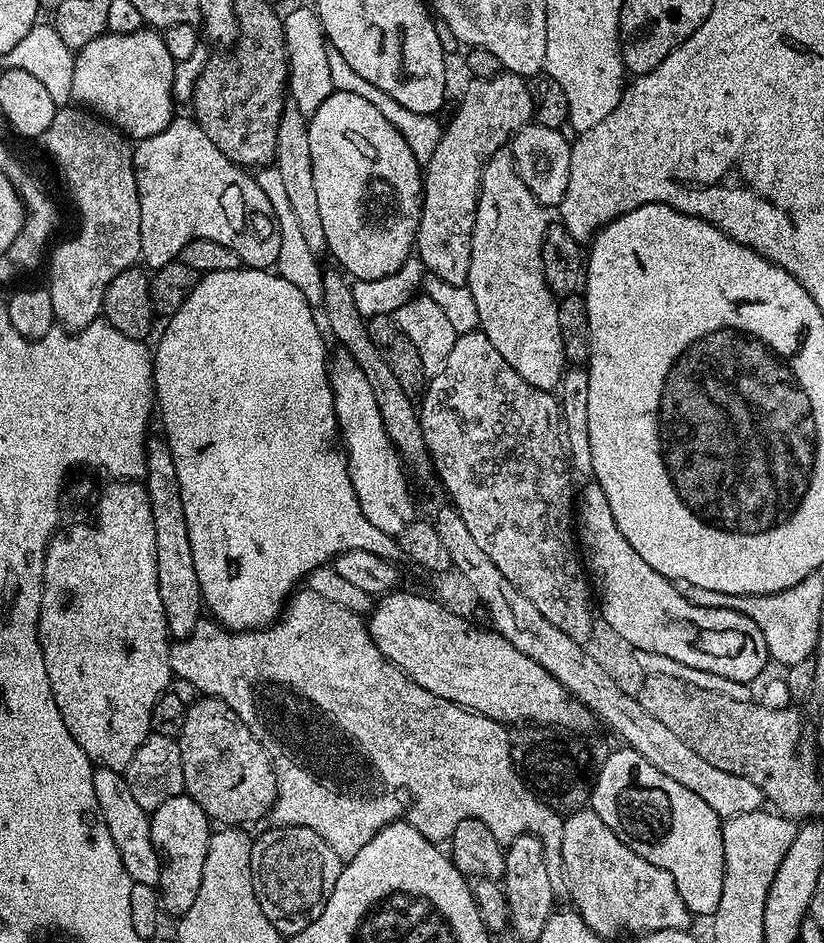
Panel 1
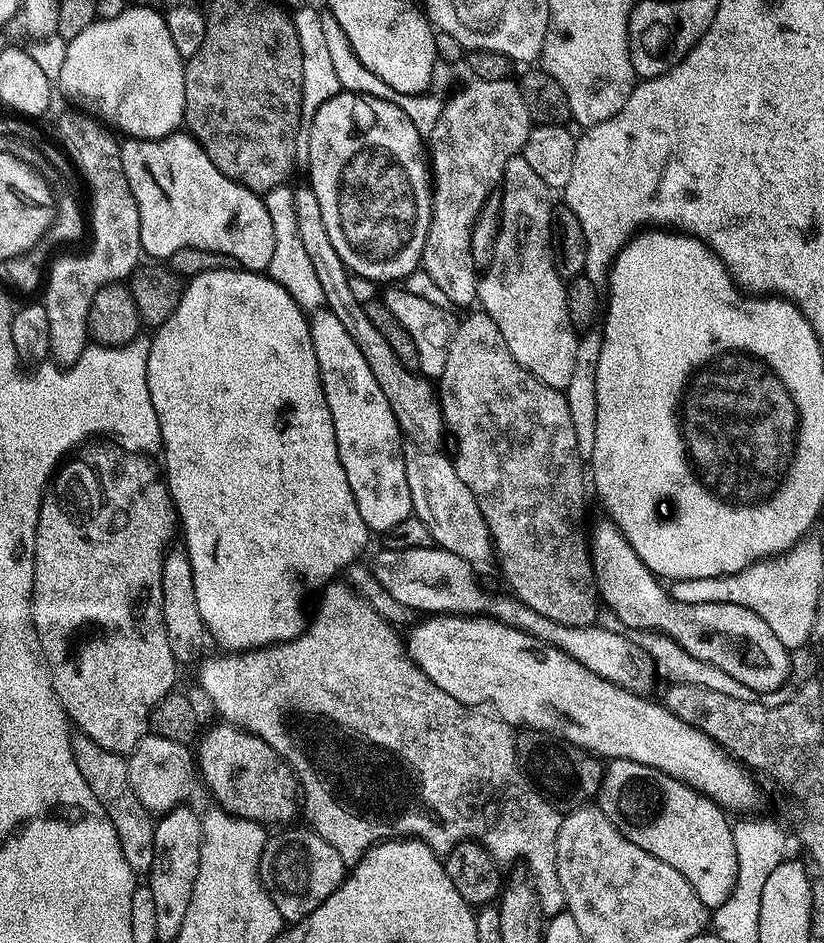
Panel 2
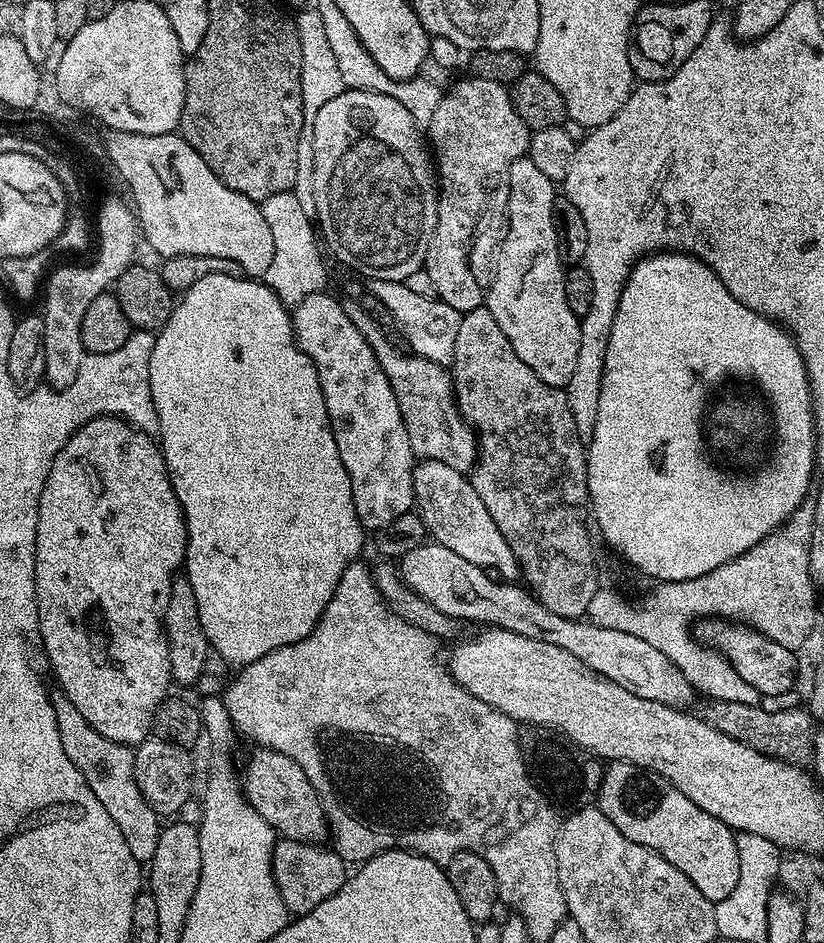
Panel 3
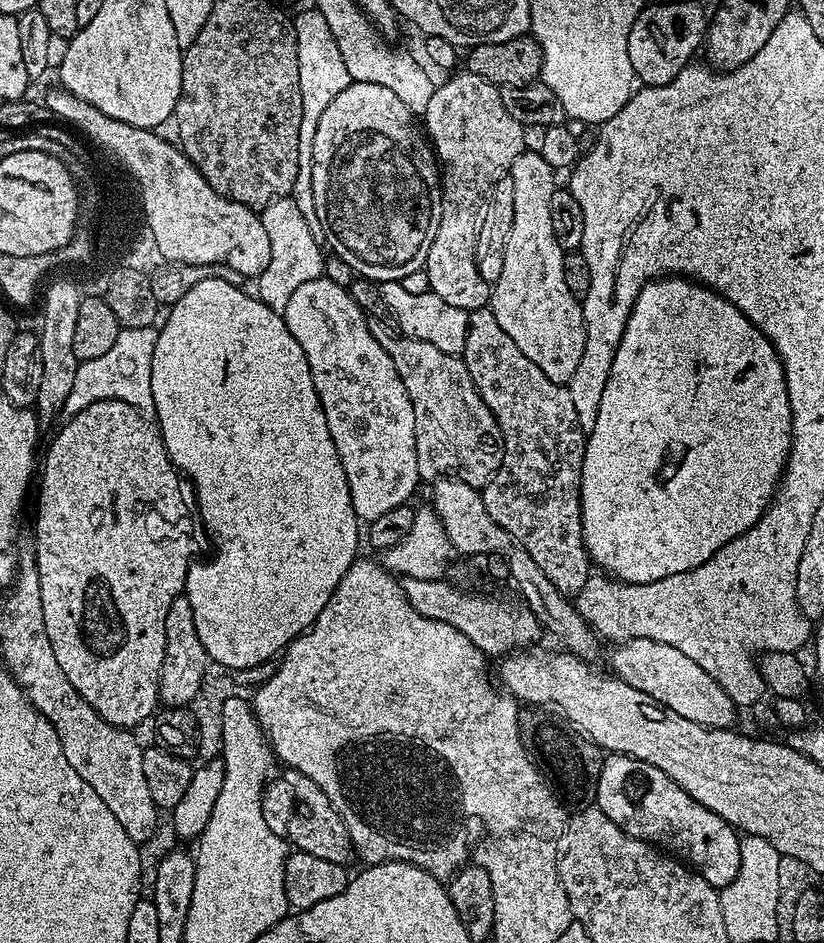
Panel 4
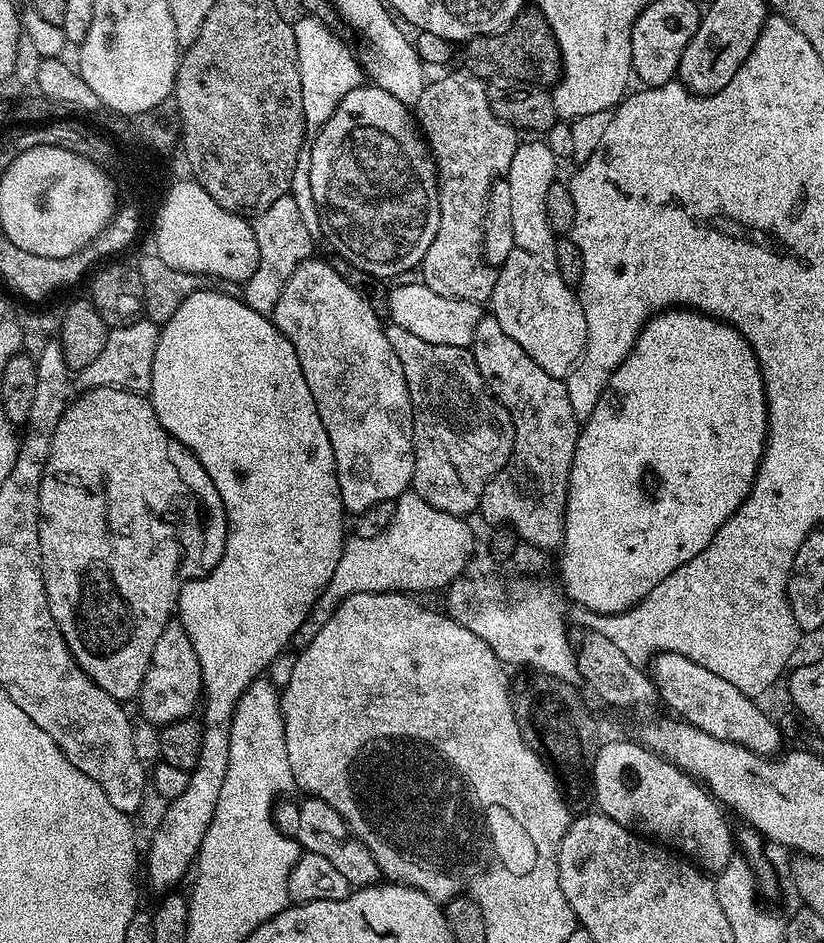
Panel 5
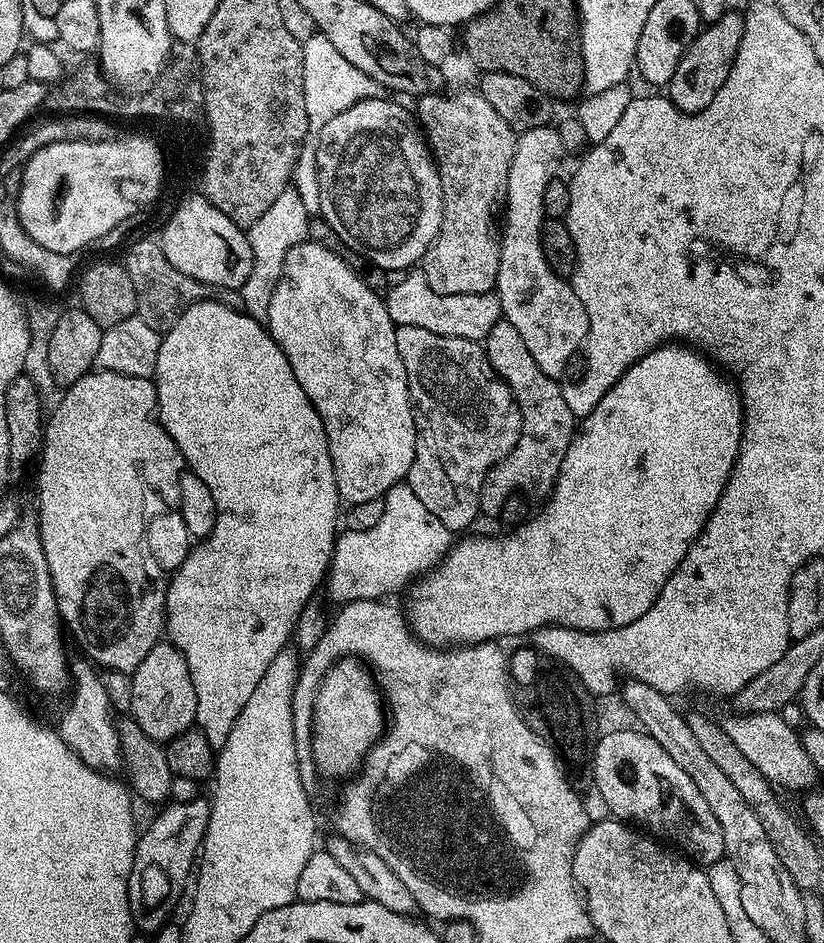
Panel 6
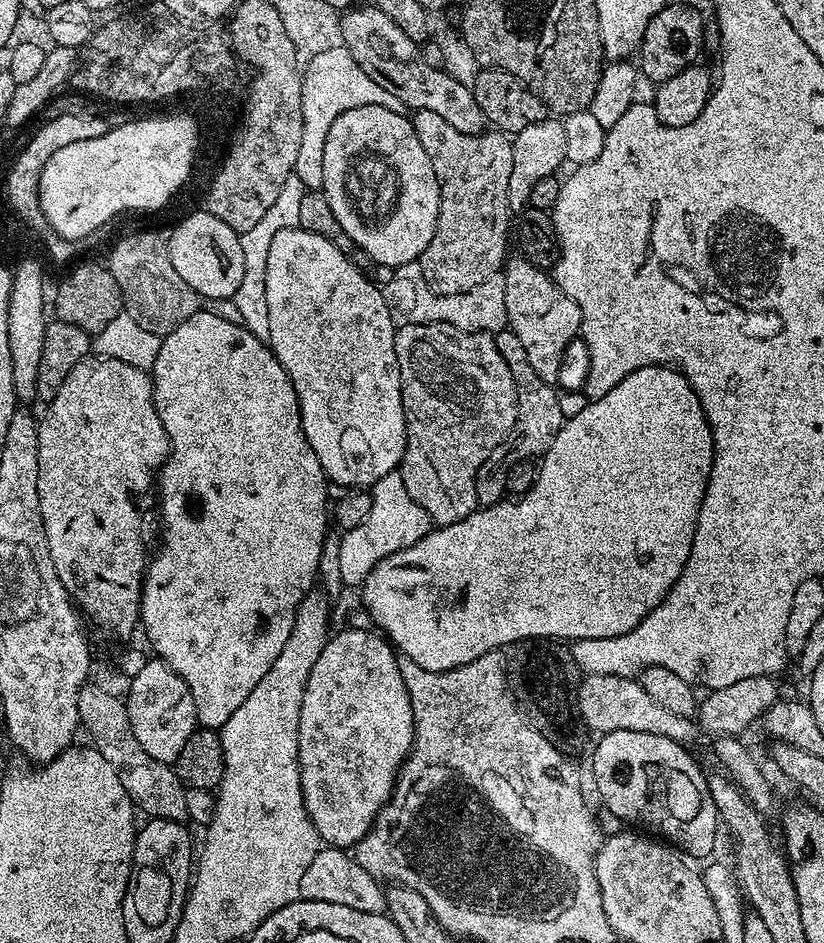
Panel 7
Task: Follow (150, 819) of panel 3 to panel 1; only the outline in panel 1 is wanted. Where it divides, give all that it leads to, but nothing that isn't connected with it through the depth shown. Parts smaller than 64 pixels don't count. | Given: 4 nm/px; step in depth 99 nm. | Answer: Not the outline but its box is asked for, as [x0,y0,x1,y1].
[92,767,160,888]

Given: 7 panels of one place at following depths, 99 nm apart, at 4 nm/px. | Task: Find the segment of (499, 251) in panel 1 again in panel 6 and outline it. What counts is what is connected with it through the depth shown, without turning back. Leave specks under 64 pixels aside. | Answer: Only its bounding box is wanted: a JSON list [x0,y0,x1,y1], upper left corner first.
[495,127,588,377]

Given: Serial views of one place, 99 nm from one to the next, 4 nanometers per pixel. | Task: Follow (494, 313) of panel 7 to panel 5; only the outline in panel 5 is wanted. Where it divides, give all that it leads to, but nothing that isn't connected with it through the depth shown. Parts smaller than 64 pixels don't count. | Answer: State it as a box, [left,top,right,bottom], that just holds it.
[387,282,482,349]

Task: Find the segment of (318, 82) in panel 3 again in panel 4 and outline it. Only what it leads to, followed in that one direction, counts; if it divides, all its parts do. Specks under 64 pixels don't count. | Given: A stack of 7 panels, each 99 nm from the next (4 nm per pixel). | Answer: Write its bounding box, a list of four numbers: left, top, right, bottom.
[290,6,353,230]

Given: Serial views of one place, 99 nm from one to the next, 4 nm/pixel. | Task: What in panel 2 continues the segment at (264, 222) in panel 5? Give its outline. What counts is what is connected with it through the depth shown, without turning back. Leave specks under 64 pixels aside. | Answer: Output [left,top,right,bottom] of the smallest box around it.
[262,183,325,314]

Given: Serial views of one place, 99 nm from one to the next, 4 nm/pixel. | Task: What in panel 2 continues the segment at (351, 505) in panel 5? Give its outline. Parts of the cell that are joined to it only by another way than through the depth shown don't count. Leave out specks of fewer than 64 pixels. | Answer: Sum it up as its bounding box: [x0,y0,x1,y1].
[310,310,413,534]

